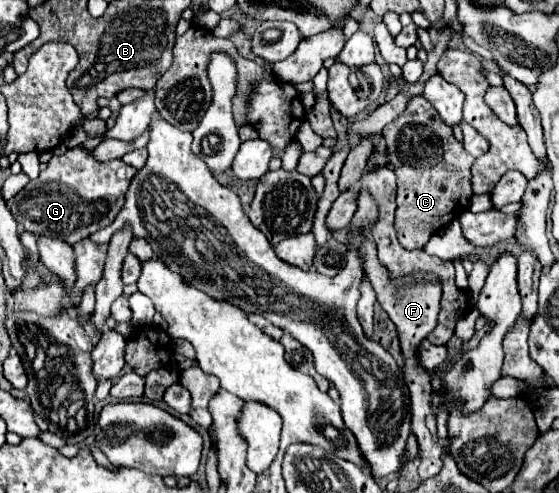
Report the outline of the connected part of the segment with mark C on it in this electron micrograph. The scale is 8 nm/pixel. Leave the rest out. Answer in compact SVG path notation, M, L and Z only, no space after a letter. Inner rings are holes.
M424 96L410 98L406 110L398 118L394 118L390 124L384 126L382 138L386 140L386 152L390 156L390 166L394 168L398 176L398 192L396 192L398 208L396 208L396 220L394 220L398 242L406 250L424 248L426 242L438 230L442 230L446 224L450 224L454 218L458 218L462 212L468 210L468 204L472 198L470 166L474 158L462 148L462 144L454 140L452 128L440 120L438 112L434 112L434 106Z

